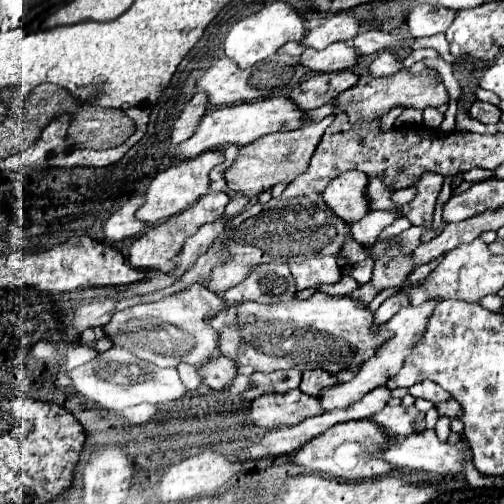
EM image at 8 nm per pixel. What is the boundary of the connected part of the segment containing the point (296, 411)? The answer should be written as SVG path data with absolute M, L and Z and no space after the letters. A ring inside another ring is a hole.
M300 389L284 395L262 395L246 407L246 415L254 427L272 429L276 425L296 425L306 417L320 415L322 407L316 397Z

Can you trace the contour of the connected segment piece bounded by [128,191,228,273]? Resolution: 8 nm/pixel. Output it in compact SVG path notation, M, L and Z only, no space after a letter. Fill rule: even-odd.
M208 191L204 197L200 197L200 201L196 201L196 205L188 207L184 213L178 213L176 217L170 217L168 221L160 223L160 225L152 225L146 233L138 235L132 239L130 247L128 247L128 261L134 269L146 269L146 271L162 271L168 273L172 269L172 257L180 251L182 243L186 237L194 235L204 223L216 221L224 215L224 207L228 203L228 195L222 191ZM216 207L222 207L222 211L218 211Z

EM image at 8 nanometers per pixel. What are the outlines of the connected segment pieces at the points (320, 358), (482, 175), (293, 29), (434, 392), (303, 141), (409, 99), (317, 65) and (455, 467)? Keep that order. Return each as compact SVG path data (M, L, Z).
M314 293L310 299L294 299L286 303L262 305L254 301L242 301L240 305L228 305L210 321L212 329L216 329L220 337L220 353L236 365L252 367L260 373L272 373L278 369L324 369L328 373L336 373L340 369L356 369L358 363L370 359L374 355L374 347L382 343L382 333L372 329L372 313L366 311L366 305L360 301L352 301L346 295L330 297L324 293Z
M476 167L463 173L463 179L467 182L477 183L489 179L493 174L494 171L492 170L484 170Z
M276 1L272 5L262 7L258 13L240 19L238 23L234 23L230 27L230 31L226 35L226 57L232 59L240 69L246 69L262 59L274 55L276 49L280 45L284 45L286 41L300 41L304 37L304 33L306 33L304 19L298 15L298 11L282 1Z
M420 381L420 383L412 385L412 387L408 387L408 393L410 393L412 397L428 399L428 401L432 401L432 403L450 399L450 395L448 395L444 389L440 389L440 385L436 385L434 381Z
M328 115L326 119L322 119L320 123L312 123L308 127L300 127L296 131L286 131L286 133L272 133L266 137L260 137L244 147L240 147L238 157L234 159L234 163L224 171L224 179L228 183L228 189L234 193L242 193L246 197L252 197L252 193L262 193L266 189L272 189L276 183L280 181L294 181L300 173L306 171L310 157L314 153L314 149L318 147L326 127L334 121L332 115Z
M426 67L422 73L412 73L412 71L398 71L388 77L372 77L368 81L358 81L352 89L346 89L334 99L334 111L348 113L348 121L358 123L360 121L372 121L372 117L382 117L394 107L440 107L448 103L448 91L442 83L436 83L438 71L434 67Z
M332 43L322 51L306 49L300 55L300 65L304 65L308 71L324 73L324 71L342 71L350 69L356 63L358 55L350 43Z
M424 429L420 433L410 433L408 437L396 437L394 435L392 439L394 439L394 443L388 449L384 449L380 455L390 465L394 465L398 469L406 469L406 471L422 469L422 471L432 471L432 473L438 473L438 475L456 475L456 473L462 471L462 461L466 457L470 457L470 455L462 453L462 443L448 445L448 443L438 441L434 429Z

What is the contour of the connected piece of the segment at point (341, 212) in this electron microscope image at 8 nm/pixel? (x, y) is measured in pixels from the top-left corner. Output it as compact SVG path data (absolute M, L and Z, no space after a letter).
M356 169L340 173L340 177L334 177L328 187L324 189L322 197L330 211L340 217L346 223L360 221L370 209L366 199L366 183L368 177Z

